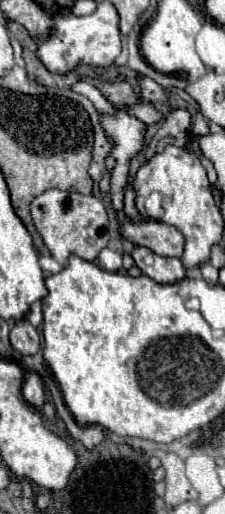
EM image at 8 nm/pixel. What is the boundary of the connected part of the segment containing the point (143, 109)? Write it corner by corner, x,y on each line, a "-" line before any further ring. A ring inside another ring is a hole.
145,102
126,106
126,109
129,114
136,116
148,126
156,124
163,118
163,114
159,110

